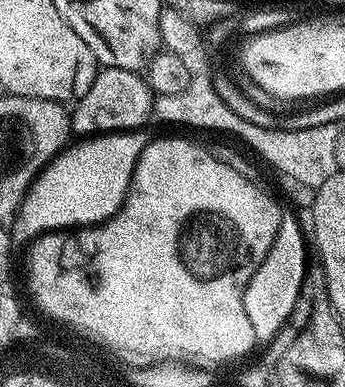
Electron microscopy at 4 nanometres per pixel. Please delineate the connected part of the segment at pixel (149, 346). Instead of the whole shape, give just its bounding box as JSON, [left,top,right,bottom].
[25,137,283,367]

